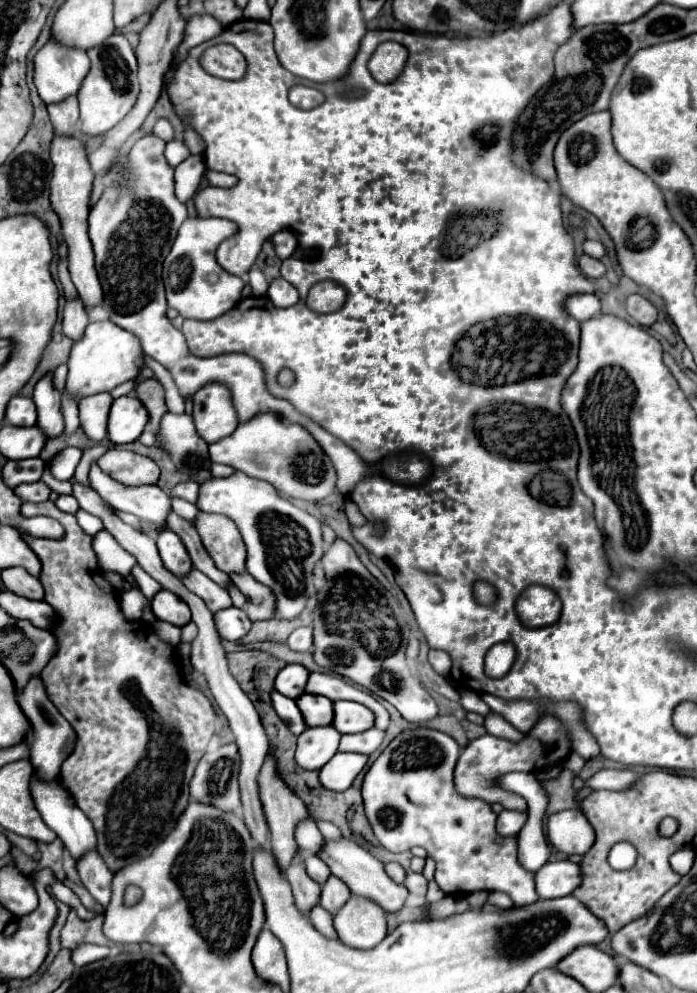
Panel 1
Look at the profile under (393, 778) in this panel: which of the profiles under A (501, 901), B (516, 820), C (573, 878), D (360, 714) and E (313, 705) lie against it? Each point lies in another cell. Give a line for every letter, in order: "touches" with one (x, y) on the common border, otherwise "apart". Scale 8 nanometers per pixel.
A: touches (505, 894)
B: touches (498, 832)
C: touches (534, 886)
D: apart
E: apart

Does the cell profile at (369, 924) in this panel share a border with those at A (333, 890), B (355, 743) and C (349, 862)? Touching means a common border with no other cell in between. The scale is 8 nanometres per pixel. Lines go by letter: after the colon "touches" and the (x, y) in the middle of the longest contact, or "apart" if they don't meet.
A: touches (344, 902)
B: apart
C: touches (371, 900)

